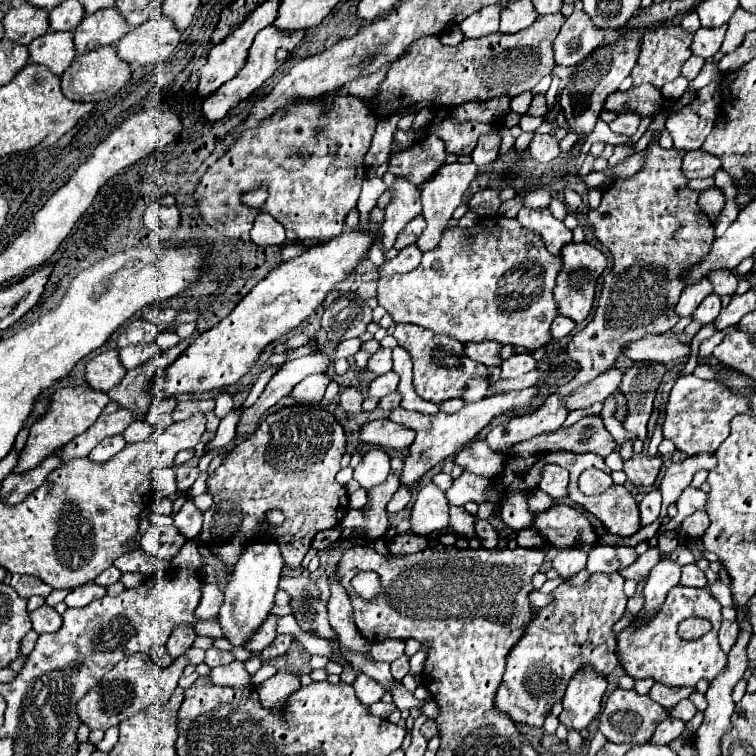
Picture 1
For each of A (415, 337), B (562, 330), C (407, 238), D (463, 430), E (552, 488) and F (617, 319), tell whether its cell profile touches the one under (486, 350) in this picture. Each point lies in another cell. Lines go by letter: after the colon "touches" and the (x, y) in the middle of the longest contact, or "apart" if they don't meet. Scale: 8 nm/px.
A: touches (471, 358)
B: apart
C: apart
D: apart
E: apart
F: apart

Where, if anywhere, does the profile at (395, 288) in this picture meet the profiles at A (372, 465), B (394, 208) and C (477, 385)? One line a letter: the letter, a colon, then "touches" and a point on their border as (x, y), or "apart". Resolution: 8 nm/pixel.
A: apart
B: apart
C: apart

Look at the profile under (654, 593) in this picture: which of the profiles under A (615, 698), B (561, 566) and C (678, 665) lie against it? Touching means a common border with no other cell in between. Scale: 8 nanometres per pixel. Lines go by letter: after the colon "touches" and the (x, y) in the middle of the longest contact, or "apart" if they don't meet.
A: apart
B: apart
C: touches (661, 605)

